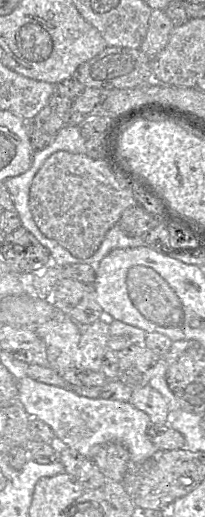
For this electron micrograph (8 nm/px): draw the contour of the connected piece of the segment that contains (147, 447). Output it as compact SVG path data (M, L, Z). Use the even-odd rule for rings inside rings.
M28 376L18 380L18 402L31 418L45 422L55 437L85 458L90 458L91 450L96 445L113 441L127 447L131 465L141 464L162 452L149 437L152 425L149 416L130 402L81 396L70 390L38 382Z

